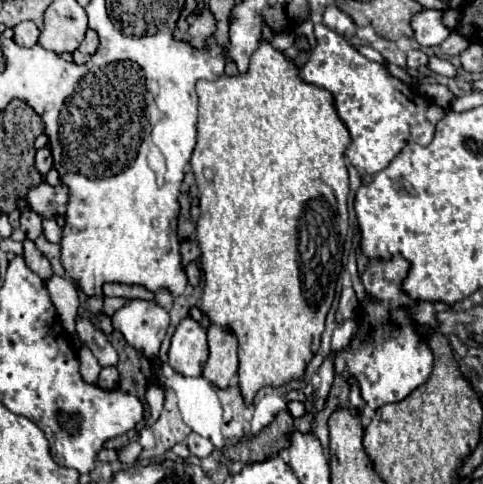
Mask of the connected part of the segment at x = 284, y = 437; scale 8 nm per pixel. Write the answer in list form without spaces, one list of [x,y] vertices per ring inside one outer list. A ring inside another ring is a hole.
[[[283,410],[275,416],[275,420],[261,434],[257,434],[257,438],[249,442],[241,442],[237,446],[229,446],[225,450],[229,454],[225,456],[231,458],[231,462],[243,462],[243,464],[267,460],[271,454],[283,448],[283,442],[285,442],[285,448],[289,446],[289,436],[293,434],[293,430],[295,430],[293,416],[287,410]]]

